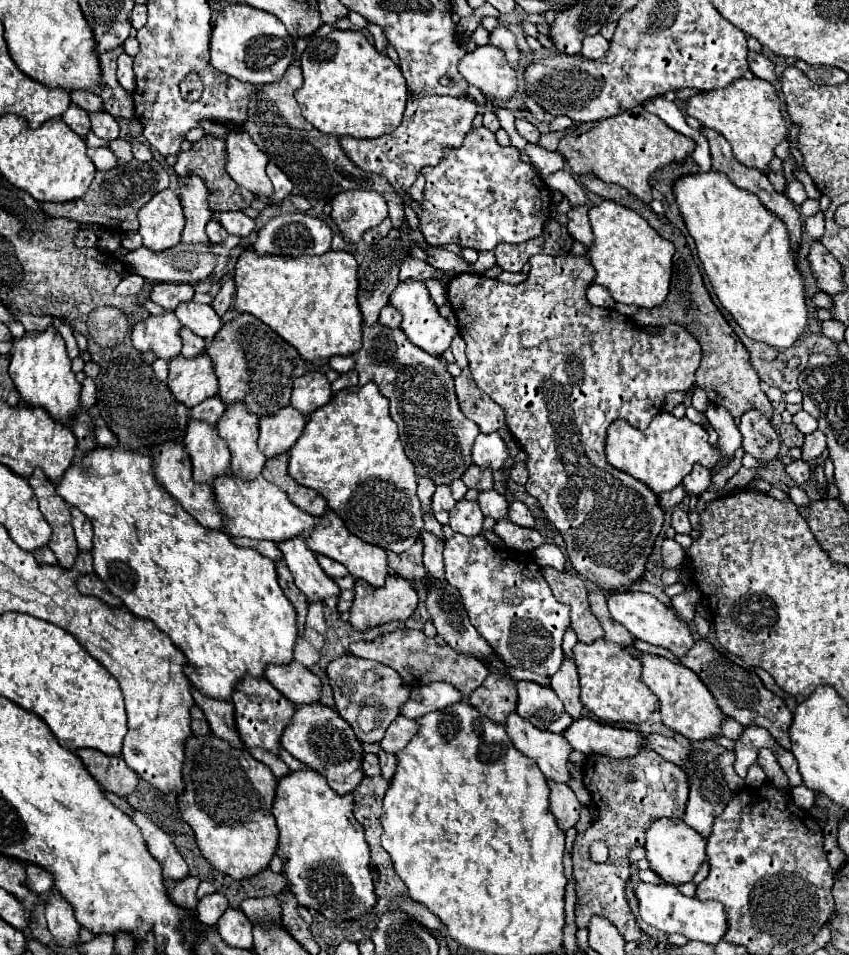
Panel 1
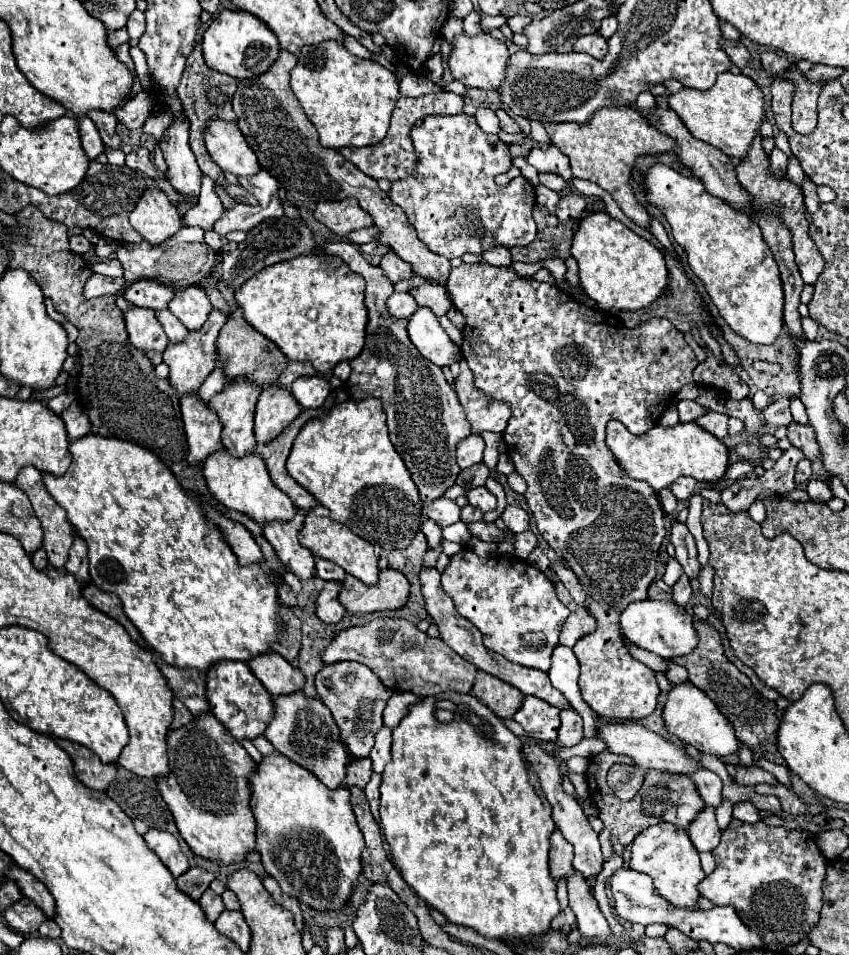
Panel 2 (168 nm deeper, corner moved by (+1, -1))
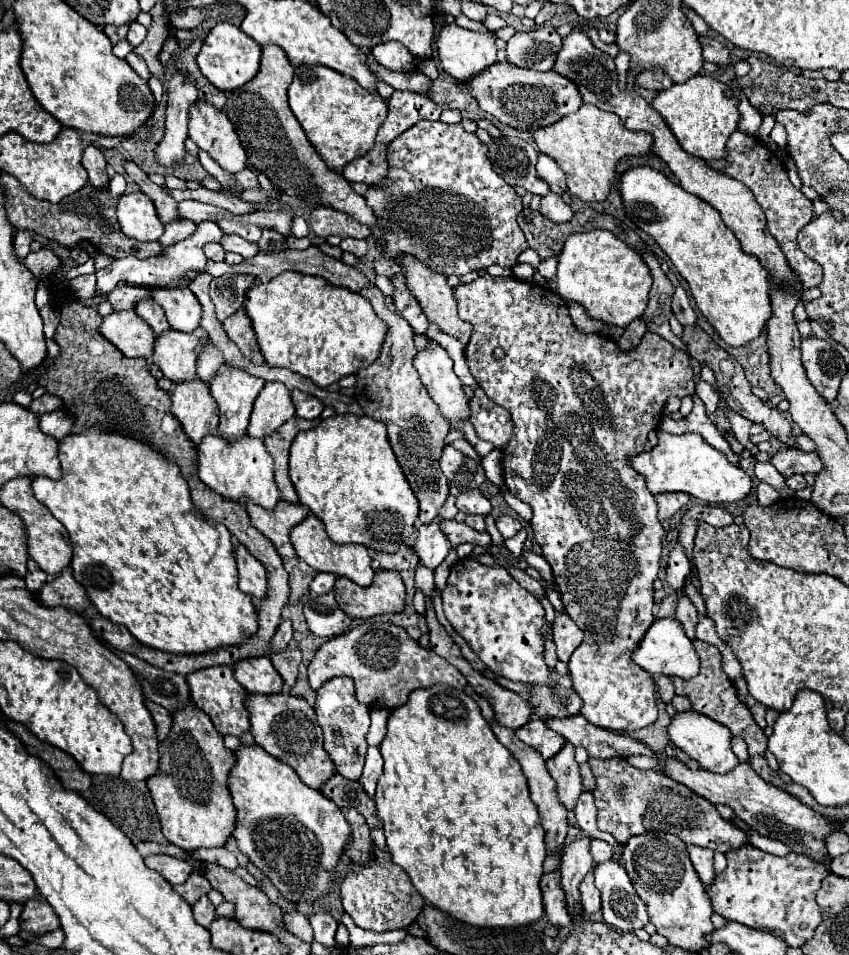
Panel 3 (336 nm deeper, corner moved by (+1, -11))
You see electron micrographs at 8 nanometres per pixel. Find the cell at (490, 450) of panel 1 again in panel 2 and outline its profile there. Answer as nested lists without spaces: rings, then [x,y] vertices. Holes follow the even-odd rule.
[[[469,435],[457,445],[457,465],[461,469],[483,459],[483,439],[479,435]]]

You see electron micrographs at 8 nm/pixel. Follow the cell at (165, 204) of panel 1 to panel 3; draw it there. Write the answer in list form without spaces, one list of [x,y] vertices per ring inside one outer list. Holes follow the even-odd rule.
[[[141,191],[121,195],[121,201],[117,205],[117,219],[121,231],[127,237],[143,243],[159,241],[159,237],[165,231],[165,225],[161,223],[157,209],[153,207],[153,201]]]

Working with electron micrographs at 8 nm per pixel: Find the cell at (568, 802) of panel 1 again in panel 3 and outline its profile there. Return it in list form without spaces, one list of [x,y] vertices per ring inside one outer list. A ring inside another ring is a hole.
[[[555,869],[553,873],[543,875],[541,879],[541,891],[543,891],[543,903],[545,903],[545,913],[549,917],[549,923],[569,927],[571,925],[571,913],[567,909],[567,899],[565,891],[561,889],[561,871]]]

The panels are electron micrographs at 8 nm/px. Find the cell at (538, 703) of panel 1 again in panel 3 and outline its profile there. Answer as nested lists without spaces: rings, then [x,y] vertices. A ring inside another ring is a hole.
[[[531,719],[521,729],[517,729],[515,735],[525,745],[537,749],[543,755],[543,759],[553,757],[565,743],[565,739],[561,739],[561,735],[557,735],[553,729],[549,729],[541,719]]]

